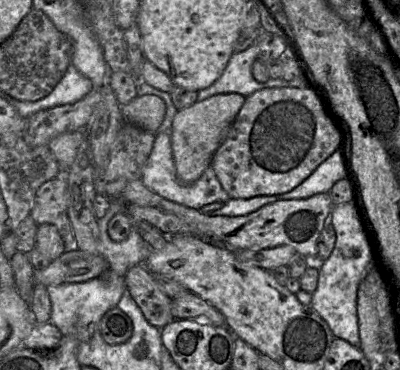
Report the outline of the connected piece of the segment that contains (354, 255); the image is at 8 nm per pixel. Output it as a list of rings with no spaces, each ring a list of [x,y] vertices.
[[[351,201],[334,205],[329,217],[329,222],[334,228],[336,241],[330,256],[318,269],[317,288],[312,293],[310,306],[328,324],[334,337],[344,339],[355,347],[360,347],[357,317],[357,290],[360,281],[372,270],[370,259],[372,258],[373,250],[366,228],[355,205]]]

